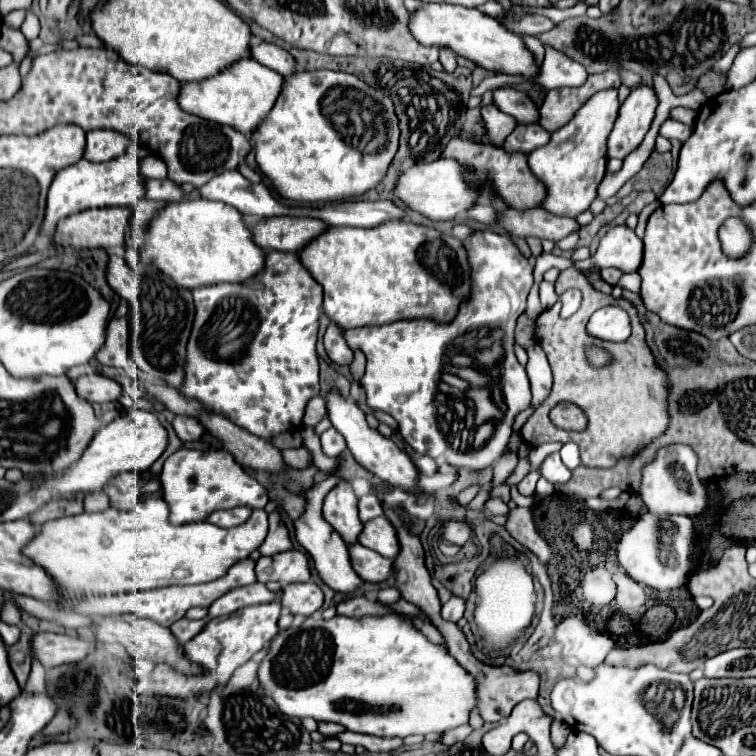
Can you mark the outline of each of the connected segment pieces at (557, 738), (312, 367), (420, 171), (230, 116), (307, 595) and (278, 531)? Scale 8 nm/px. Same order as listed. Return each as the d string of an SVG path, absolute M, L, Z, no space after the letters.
M560 720L552 722L552 740L556 746L562 746L568 734L570 734L570 726L564 726L564 722L560 722Z
M270 250L264 262L264 270L256 278L248 278L248 282L192 290L196 318L188 340L186 380L180 392L200 400L210 412L222 414L248 432L270 440L280 432L300 428L306 402L320 392L316 334L322 314L322 288L296 254Z
M434 160L434 162L418 162L412 168L398 174L394 182L394 194L400 202L404 202L410 210L424 214L430 220L454 220L464 216L464 212L476 202L478 190L468 186L462 180L464 168L456 160Z
M242 58L236 66L228 66L228 70L216 74L216 78L204 78L204 82L182 82L180 108L204 120L226 124L242 134L250 134L274 106L280 88L282 76L278 72L264 68L254 58Z
M314 582L304 584L286 584L282 590L282 606L288 608L292 614L312 616L316 610L322 608L324 594Z
M274 510L270 516L270 528L268 528L268 536L266 540L260 544L258 552L262 556L272 556L276 552L286 552L286 550L292 550L292 542L290 542L290 536L288 536L288 530L286 526L282 524L280 520L280 512Z

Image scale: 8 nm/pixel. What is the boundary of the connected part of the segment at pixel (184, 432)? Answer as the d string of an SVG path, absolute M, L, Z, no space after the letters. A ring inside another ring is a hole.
M176 416L172 426L174 426L174 430L182 442L196 442L206 432L204 426L200 426L194 418L186 418L186 416Z

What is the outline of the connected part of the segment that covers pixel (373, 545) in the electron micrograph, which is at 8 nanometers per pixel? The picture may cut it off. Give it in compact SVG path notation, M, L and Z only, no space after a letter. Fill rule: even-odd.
M378 516L374 520L364 522L364 528L358 536L358 542L374 552L378 552L384 558L394 560L400 546L398 546L398 538L396 538L396 528L388 522L388 518Z

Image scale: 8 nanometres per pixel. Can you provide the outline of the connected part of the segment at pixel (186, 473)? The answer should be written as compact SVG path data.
M180 448L174 452L160 472L162 484L162 498L168 502L170 514L168 520L174 526L202 522L212 510L230 510L236 506L250 506L250 508L264 508L268 502L266 488L258 484L252 476L244 472L244 468L232 460L232 454L226 450L202 452Z

